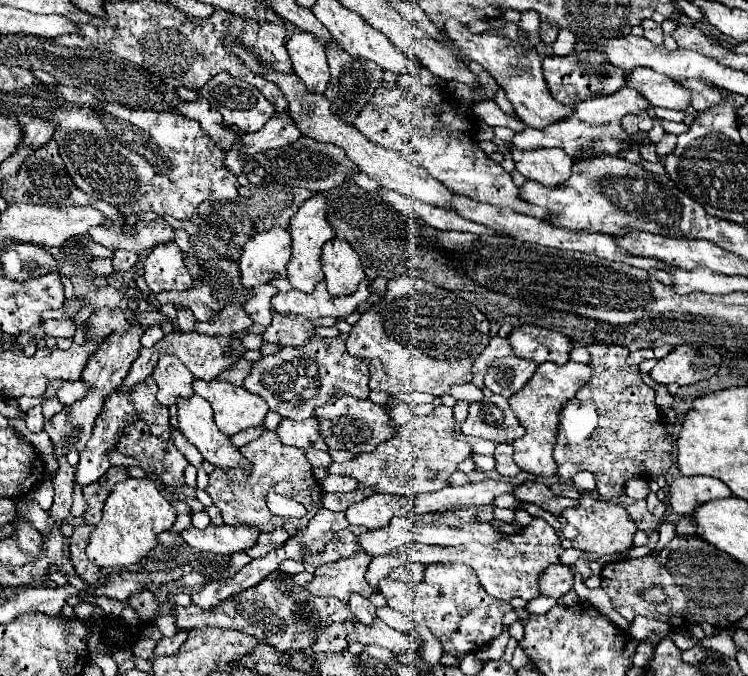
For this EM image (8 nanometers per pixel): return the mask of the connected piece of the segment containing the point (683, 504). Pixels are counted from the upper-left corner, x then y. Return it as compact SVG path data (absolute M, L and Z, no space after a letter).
M677 477L669 485L669 505L677 515L689 515L697 505L725 497L731 497L731 491L713 477Z

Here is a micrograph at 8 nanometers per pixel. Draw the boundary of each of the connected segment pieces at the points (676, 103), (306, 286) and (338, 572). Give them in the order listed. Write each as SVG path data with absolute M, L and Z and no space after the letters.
M637 67L629 71L625 77L625 85L637 89L653 107L667 107L667 109L687 109L689 107L689 93L673 79L659 75L651 69Z
M321 193L313 195L299 207L299 211L291 219L289 233L291 233L291 259L287 263L287 279L293 289L311 293L315 283L323 281L323 271L321 271L321 263L319 263L321 247L325 241L335 237L331 225L325 219L325 197Z
M359 551L347 559L321 565L313 573L313 581L307 585L307 591L319 597L333 595L343 603L349 601L351 593L371 597L373 593L377 593L377 589L371 587L365 579L365 571L369 563L371 563L371 555Z

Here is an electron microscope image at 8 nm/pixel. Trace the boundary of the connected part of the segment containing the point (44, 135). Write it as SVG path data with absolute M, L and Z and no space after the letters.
M21 115L19 125L21 125L21 131L23 131L23 139L21 139L19 145L31 147L31 149L39 149L41 145L45 145L55 131L53 123L45 121L45 119L31 117L31 115Z

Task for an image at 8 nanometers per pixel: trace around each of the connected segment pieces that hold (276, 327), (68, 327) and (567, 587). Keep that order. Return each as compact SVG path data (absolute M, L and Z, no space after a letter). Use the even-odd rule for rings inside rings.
M273 313L271 325L263 333L263 343L275 343L281 347L299 347L315 335L315 325L299 315Z
M67 319L67 321L45 321L43 323L43 331L51 337L67 337L73 339L75 337L75 321Z
M555 563L551 565L543 575L541 575L541 593L543 595L549 595L549 597L563 597L565 593L569 593L573 589L573 583L575 583L575 575L573 575L573 569L563 565L563 563Z

